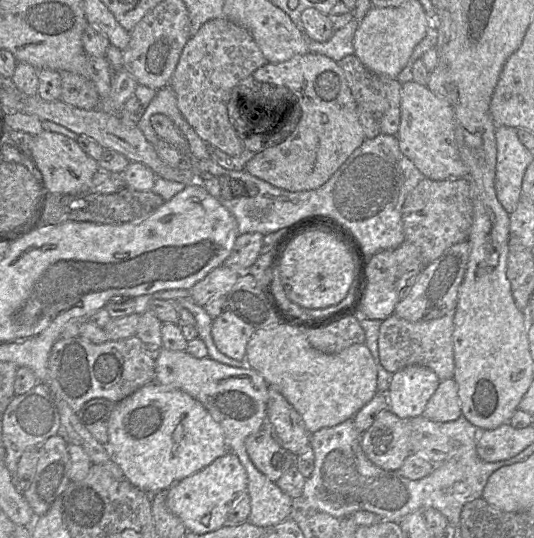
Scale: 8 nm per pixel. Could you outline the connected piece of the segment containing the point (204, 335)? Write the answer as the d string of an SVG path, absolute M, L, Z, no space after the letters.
M190 297L177 299L176 301L173 301L173 303L177 307L187 309L195 318L195 329L197 330L198 338L206 345L208 357L210 359L236 368L250 368L246 361L237 361L229 358L216 348L211 335L211 324L213 319L209 316L203 306L197 305Z

